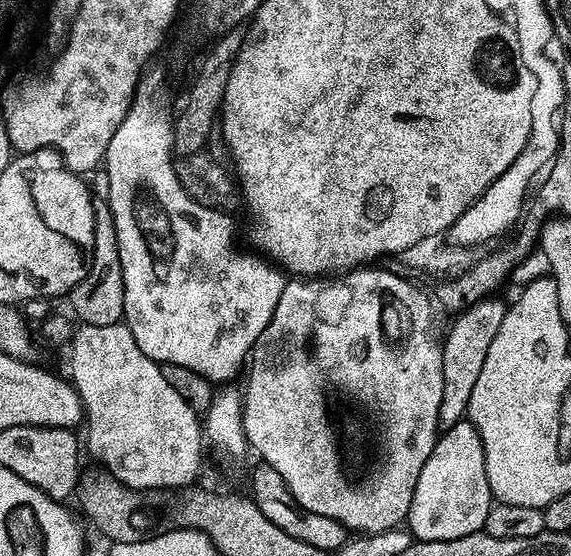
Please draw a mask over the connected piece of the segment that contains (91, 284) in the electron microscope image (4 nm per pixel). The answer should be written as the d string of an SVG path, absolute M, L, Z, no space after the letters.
M100 197L93 202L94 209L94 245L88 260L88 272L78 285L72 288L72 311L77 320L86 325L114 325L124 318L124 281L122 279L122 261L118 253L118 233L114 229L114 217L108 208L107 198Z

